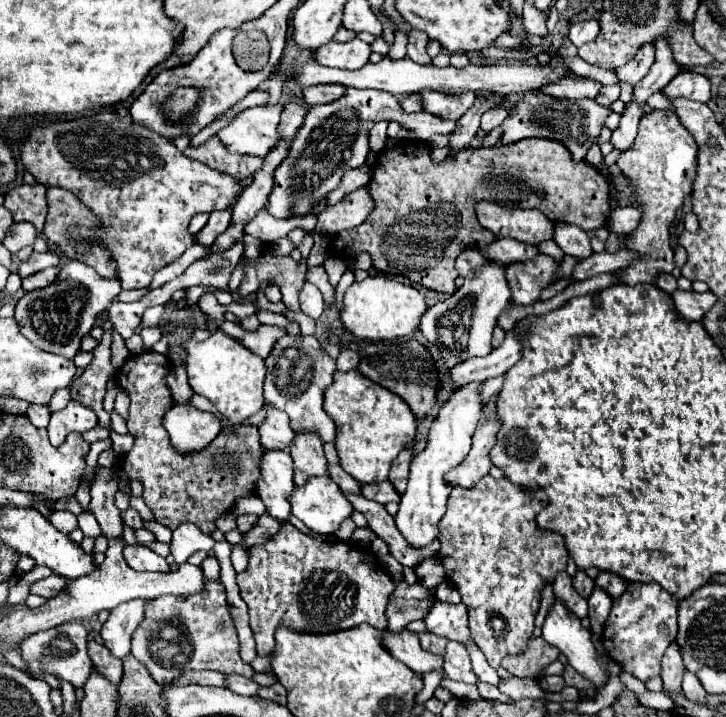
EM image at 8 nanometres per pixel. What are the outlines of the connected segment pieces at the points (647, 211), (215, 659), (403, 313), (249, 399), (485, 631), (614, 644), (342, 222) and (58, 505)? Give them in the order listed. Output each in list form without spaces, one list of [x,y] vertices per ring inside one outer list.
[[[652,110],[640,118],[638,136],[634,146],[622,152],[616,160],[622,174],[630,180],[636,202],[642,206],[642,218],[638,228],[626,236],[622,248],[634,250],[640,258],[628,268],[618,270],[618,282],[634,286],[638,282],[656,284],[658,274],[672,272],[674,252],[670,246],[670,224],[674,222],[676,210],[684,204],[686,196],[692,192],[692,182],[696,176],[696,142],[692,134],[680,124],[678,116],[670,110]]]
[[[204,580],[204,590],[192,596],[158,596],[146,602],[144,620],[134,630],[132,654],[146,664],[158,684],[178,678],[186,670],[216,670],[224,674],[242,674],[252,678],[254,670],[238,654],[238,636],[230,618],[224,584]]]
[[[368,276],[364,282],[354,282],[344,296],[342,322],[344,326],[360,340],[384,342],[396,340],[418,330],[422,314],[428,310],[424,294],[412,284],[386,278],[386,276]]]
[[[216,330],[208,340],[196,342],[194,338],[188,338],[180,342],[180,346],[186,352],[184,364],[188,370],[188,384],[196,394],[208,398],[224,416],[228,416],[232,424],[244,422],[264,406],[264,360],[246,350],[238,340],[226,336],[222,330]]]
[[[484,476],[478,486],[470,490],[454,488],[448,498],[446,514],[438,522],[438,560],[444,566],[446,578],[460,592],[462,604],[468,608],[472,638],[492,668],[498,668],[506,654],[520,654],[526,648],[526,642],[534,630],[534,616],[540,608],[542,588],[552,584],[558,572],[566,570],[568,550],[564,548],[564,538],[550,530],[538,528],[534,522],[542,506],[546,506],[546,496],[542,496],[540,490],[522,490],[506,478],[494,480],[492,476]]]
[[[632,582],[626,592],[612,602],[612,612],[606,620],[602,632],[602,644],[606,652],[638,680],[646,682],[648,678],[660,674],[660,660],[664,650],[674,642],[678,632],[678,602],[658,586],[658,582]]]
[[[358,188],[356,192],[342,198],[338,204],[326,206],[318,214],[318,224],[316,224],[316,230],[314,230],[316,244],[314,244],[306,264],[310,268],[320,266],[326,258],[320,252],[324,252],[324,248],[326,248],[324,242],[328,240],[328,236],[332,236],[340,230],[348,230],[348,228],[362,224],[370,212],[372,212],[372,198],[370,198],[366,188]]]
[[[70,496],[70,498],[62,498],[62,500],[54,502],[54,506],[52,506],[52,508],[54,508],[54,510],[64,510],[64,508],[66,508],[68,512],[72,512],[72,514],[76,514],[76,516],[86,512],[86,508],[82,508],[74,496]]]

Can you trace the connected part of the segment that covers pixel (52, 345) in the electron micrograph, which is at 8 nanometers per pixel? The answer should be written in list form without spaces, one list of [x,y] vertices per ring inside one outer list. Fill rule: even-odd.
[[[64,262],[58,278],[40,290],[26,292],[14,312],[14,320],[20,332],[40,350],[74,358],[80,352],[80,340],[92,330],[96,316],[108,308],[108,304],[120,294],[118,280],[102,280],[84,262]]]

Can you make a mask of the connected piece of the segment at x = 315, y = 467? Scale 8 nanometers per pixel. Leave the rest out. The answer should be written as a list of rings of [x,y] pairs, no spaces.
[[[300,432],[288,446],[294,460],[294,482],[300,486],[310,476],[326,474],[326,458],[322,452],[322,440],[314,432]]]

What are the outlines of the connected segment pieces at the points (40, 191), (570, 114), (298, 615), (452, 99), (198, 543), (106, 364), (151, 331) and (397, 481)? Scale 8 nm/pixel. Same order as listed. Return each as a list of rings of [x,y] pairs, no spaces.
[[[20,184],[6,194],[4,206],[12,212],[14,222],[30,222],[36,232],[42,234],[42,226],[46,222],[46,186],[42,184]]]
[[[530,92],[514,104],[502,122],[502,144],[512,144],[524,138],[550,138],[560,144],[564,144],[574,162],[580,162],[586,152],[590,150],[590,142],[594,142],[604,126],[604,120],[608,118],[612,110],[608,106],[596,104],[596,100],[584,98],[584,100],[568,100],[568,98],[554,98],[542,92]]]
[[[282,524],[268,542],[248,550],[248,568],[236,576],[236,582],[248,606],[258,656],[272,652],[274,632],[280,622],[296,632],[316,634],[348,630],[362,622],[384,630],[388,626],[386,604],[396,588],[386,568],[362,556],[358,546],[350,542],[320,542],[292,524]]]
[[[422,90],[418,92],[422,98],[422,110],[428,114],[434,114],[444,120],[458,120],[464,114],[464,94],[444,94],[434,90]]]
[[[182,522],[174,530],[174,538],[172,538],[172,544],[170,544],[172,556],[174,556],[174,560],[178,564],[186,562],[198,550],[212,552],[212,548],[214,548],[212,536],[204,534],[202,530],[198,530],[198,526],[194,526],[192,522]]]
[[[104,330],[102,340],[94,350],[94,360],[86,366],[82,376],[78,376],[70,386],[72,400],[94,410],[94,414],[98,416],[98,424],[102,428],[108,428],[110,424],[110,414],[102,408],[102,398],[106,394],[106,382],[114,372],[110,364],[110,344],[112,344],[112,334],[110,330]]]
[[[158,327],[144,328],[140,333],[142,340],[144,340],[144,346],[146,350],[150,350],[152,344],[156,344],[162,338],[160,329]]]
[[[412,448],[404,450],[398,454],[398,458],[392,464],[390,476],[388,480],[396,486],[398,494],[402,494],[406,490],[406,482],[408,482],[408,472],[410,472],[410,460],[412,460]]]

